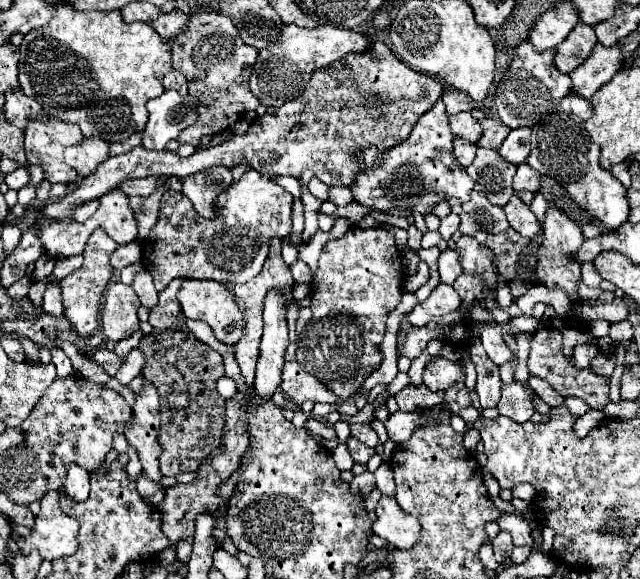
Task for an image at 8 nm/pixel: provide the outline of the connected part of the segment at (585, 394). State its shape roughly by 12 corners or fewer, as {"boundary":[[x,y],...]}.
{"boundary":[[562,329],[532,335],[530,375],[590,409],[610,403],[610,377],[562,353]]}

